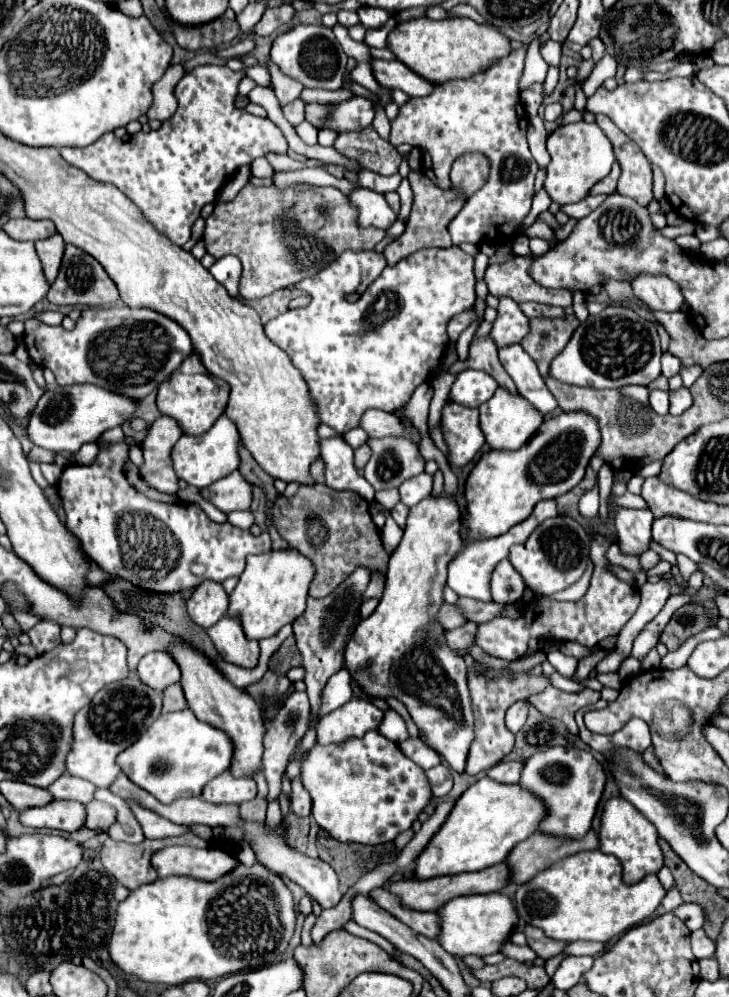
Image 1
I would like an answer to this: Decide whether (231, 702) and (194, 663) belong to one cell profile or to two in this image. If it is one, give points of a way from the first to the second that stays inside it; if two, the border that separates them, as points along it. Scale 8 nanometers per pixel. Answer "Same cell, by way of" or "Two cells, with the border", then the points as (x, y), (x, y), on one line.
Same cell, by way of (216, 681)

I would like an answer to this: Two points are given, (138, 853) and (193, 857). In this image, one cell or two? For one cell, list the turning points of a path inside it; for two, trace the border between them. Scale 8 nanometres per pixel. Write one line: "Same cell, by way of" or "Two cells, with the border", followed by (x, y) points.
Two cells, with the border (158, 878), (157, 872), (150, 864), (151, 857), (157, 851), (173, 845), (186, 845), (203, 849), (212, 847)

